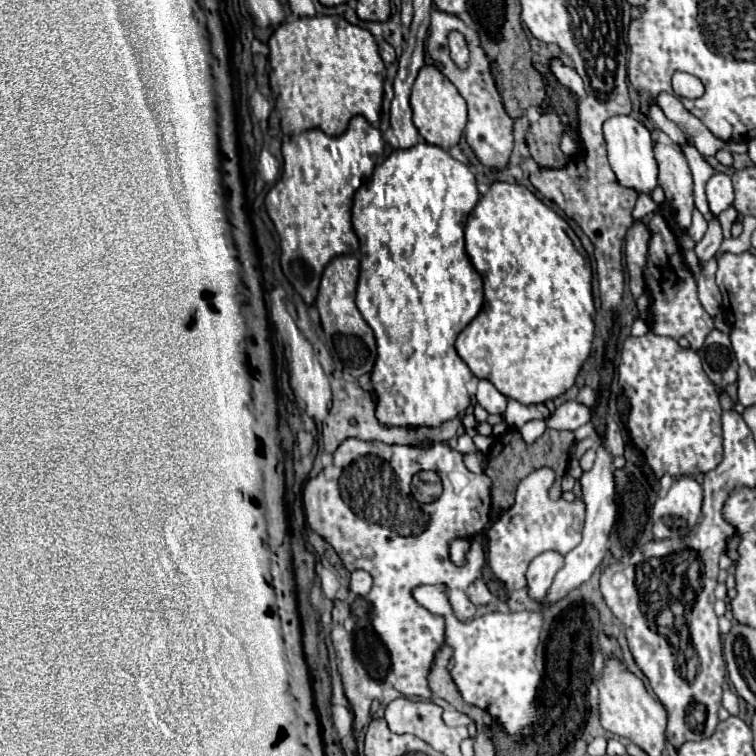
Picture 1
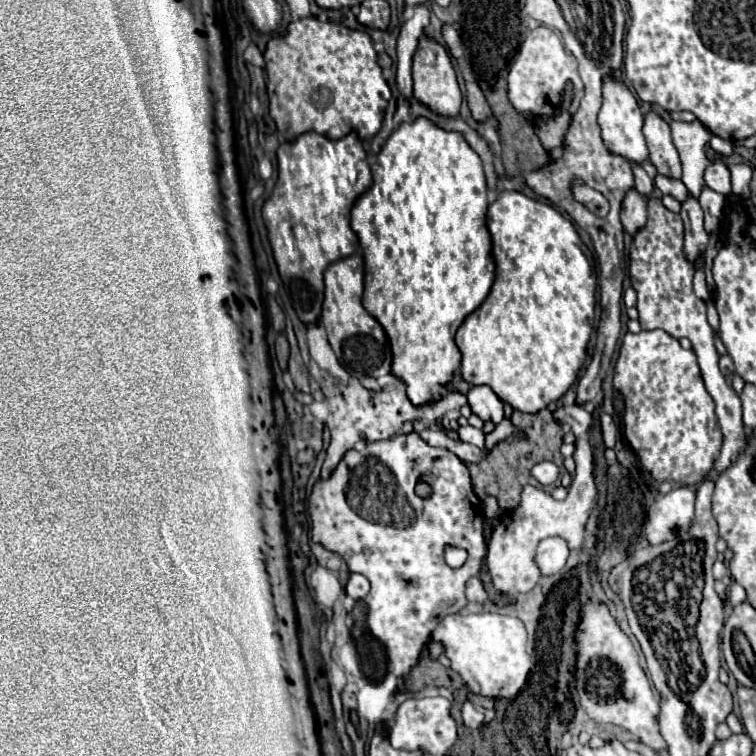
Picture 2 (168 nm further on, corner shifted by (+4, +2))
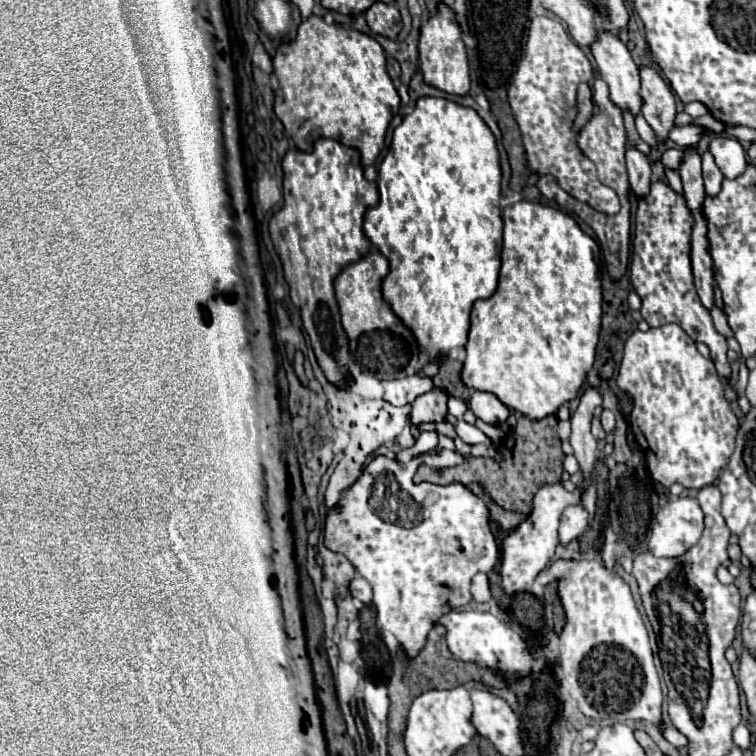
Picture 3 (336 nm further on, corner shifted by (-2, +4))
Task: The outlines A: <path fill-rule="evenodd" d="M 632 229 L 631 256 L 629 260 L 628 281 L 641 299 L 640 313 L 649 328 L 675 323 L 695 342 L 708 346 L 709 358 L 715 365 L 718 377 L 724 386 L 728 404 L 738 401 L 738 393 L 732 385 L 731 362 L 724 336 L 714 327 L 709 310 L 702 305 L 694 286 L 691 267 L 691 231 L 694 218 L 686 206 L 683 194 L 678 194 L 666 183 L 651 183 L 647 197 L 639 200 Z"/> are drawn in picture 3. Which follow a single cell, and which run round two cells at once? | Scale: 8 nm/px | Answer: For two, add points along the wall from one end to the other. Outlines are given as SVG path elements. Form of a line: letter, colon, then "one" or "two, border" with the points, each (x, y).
A: one

